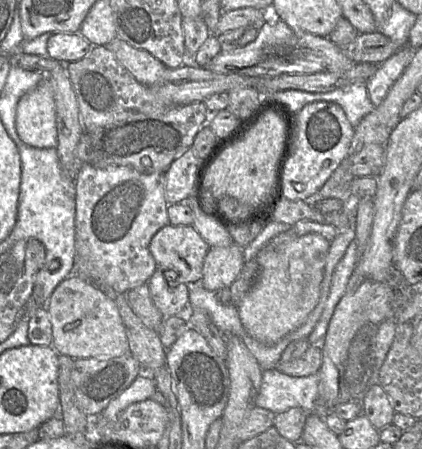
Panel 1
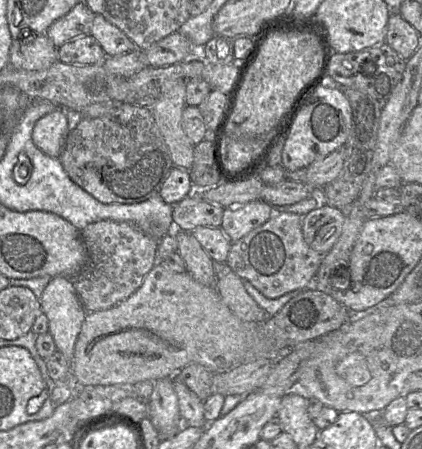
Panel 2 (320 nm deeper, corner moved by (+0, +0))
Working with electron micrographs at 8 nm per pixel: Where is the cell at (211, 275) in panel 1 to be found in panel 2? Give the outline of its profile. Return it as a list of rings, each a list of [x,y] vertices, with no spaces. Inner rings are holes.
[[[259,199],[240,206],[224,208],[220,228],[231,243],[234,243],[267,222],[273,207]]]

